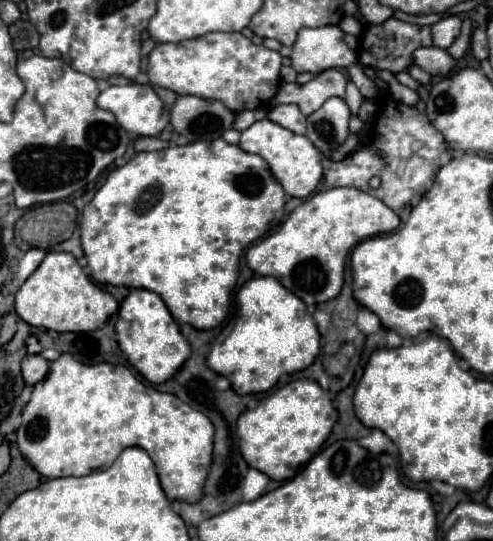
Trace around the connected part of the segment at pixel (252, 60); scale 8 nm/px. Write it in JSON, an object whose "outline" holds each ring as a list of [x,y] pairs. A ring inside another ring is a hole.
{"outline":[[[210,32],[178,44],[156,44],[148,56],[150,84],[174,90],[176,94],[220,100],[232,112],[266,106],[278,92],[280,68],[282,56],[278,52],[254,44],[240,32]]]}

